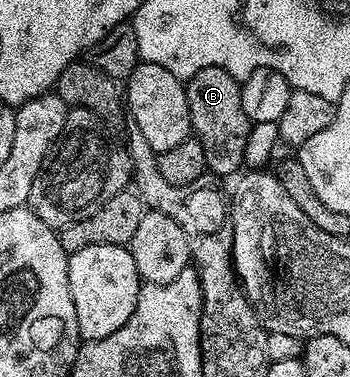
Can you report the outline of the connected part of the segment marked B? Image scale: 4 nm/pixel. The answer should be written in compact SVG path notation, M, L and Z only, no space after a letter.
M218 66L198 70L198 74L186 82L192 130L195 139L202 142L202 150L206 150L206 166L211 175L235 177L245 167L244 151L250 122L246 110L242 110L240 86L241 81Z

